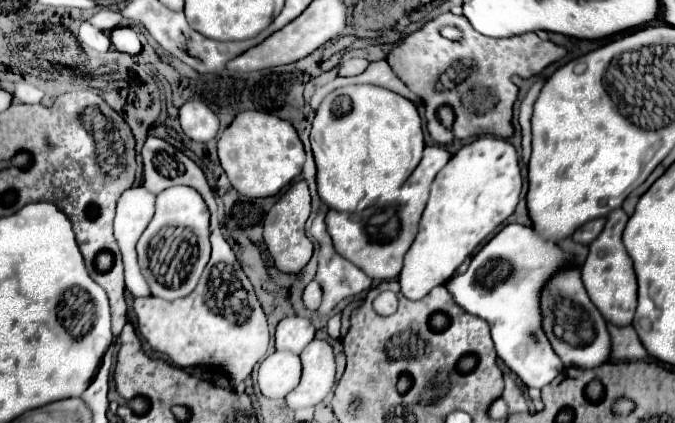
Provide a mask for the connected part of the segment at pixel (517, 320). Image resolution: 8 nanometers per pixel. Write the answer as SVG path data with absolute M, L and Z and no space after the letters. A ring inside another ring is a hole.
M505 225L471 259L469 269L461 275L453 275L445 285L453 301L463 311L489 323L497 355L530 388L545 387L563 369L561 359L551 349L541 327L541 291L559 271L569 269L569 265L577 267L575 255L551 241L545 241L533 227ZM494 260L506 260L511 272L497 284L497 289L481 289L481 285L477 285L477 269Z

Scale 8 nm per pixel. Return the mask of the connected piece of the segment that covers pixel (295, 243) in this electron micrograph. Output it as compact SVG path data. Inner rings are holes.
M295 181L289 185L289 189L279 197L279 201L271 207L271 211L265 217L265 245L275 261L275 267L283 273L299 273L313 255L313 243L305 235L305 221L311 213L311 199L307 181Z

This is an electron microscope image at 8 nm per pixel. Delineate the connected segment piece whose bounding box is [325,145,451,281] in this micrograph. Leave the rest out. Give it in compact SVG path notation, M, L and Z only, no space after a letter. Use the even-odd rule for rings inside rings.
M439 145L425 147L421 163L411 173L411 177L403 183L403 187L399 189L399 197L395 203L385 205L385 207L373 205L373 207L367 207L365 211L361 211L359 215L351 215L351 217L345 217L339 211L329 211L325 223L327 223L329 235L333 239L337 253L341 253L343 257L349 257L349 261L353 261L353 265L357 265L359 269L369 273L369 277L373 277L375 281L399 277L401 267L403 267L403 257L409 251L411 243L415 241L417 225L419 225L421 213L425 209L427 197L429 197L429 187L431 187L437 171L443 169L449 159L451 159L451 155L443 147L439 147Z

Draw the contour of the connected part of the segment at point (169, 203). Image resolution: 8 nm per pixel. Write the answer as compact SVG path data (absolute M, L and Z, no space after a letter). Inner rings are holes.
M169 187L157 195L155 217L137 243L139 267L151 285L151 293L161 299L179 299L189 295L211 253L209 245L209 209L193 187Z

